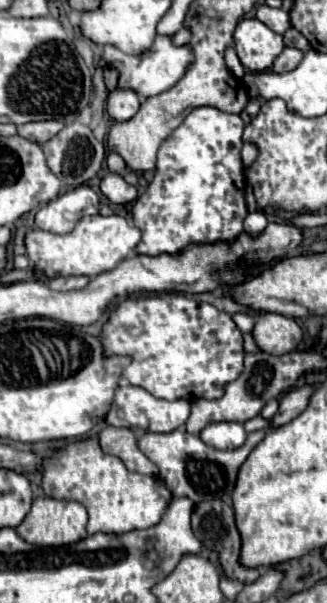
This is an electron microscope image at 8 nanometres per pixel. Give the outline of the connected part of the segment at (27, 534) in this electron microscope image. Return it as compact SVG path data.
M40 496L32 502L30 512L22 520L22 524L16 528L16 532L20 534L22 540L26 540L30 544L66 546L66 544L74 544L74 542L86 538L86 522L88 522L88 514L86 514L86 508L80 502Z

